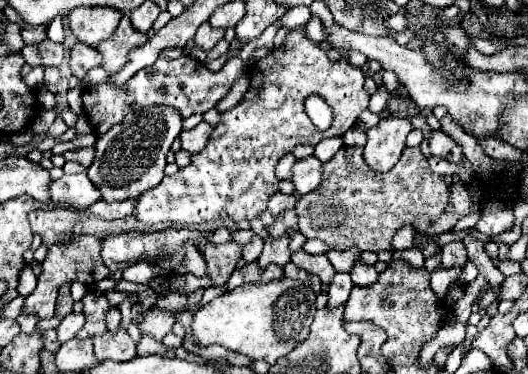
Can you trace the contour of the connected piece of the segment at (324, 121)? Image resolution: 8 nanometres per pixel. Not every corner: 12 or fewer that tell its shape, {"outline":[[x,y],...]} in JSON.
{"outline":[[309,95],[305,113],[319,131],[333,123],[331,107],[319,97]]}

